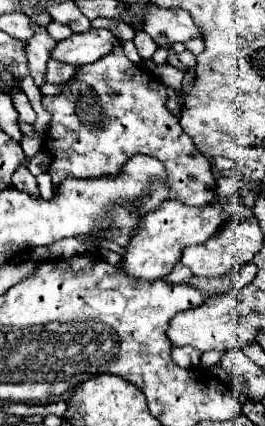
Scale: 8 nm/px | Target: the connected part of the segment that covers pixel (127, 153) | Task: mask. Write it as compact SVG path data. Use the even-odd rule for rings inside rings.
M120 43L114 45L110 55L104 55L96 63L82 65L66 83L64 93L42 99L44 109L52 113L50 129L44 141L46 151L52 155L52 165L48 169L52 183L58 183L66 177L92 179L114 175L136 153L152 155L166 165L168 183L151 181L150 195L144 199L142 209L136 213L130 213L118 205L113 207L112 227L92 235L94 239L106 237L124 247L134 235L134 227L138 227L140 217L146 211L156 209L162 201L176 199L186 205L202 207L214 199L216 179L212 177L210 163L194 147L190 135L184 133L178 119L170 115L166 101L166 85L134 65L124 55Z

